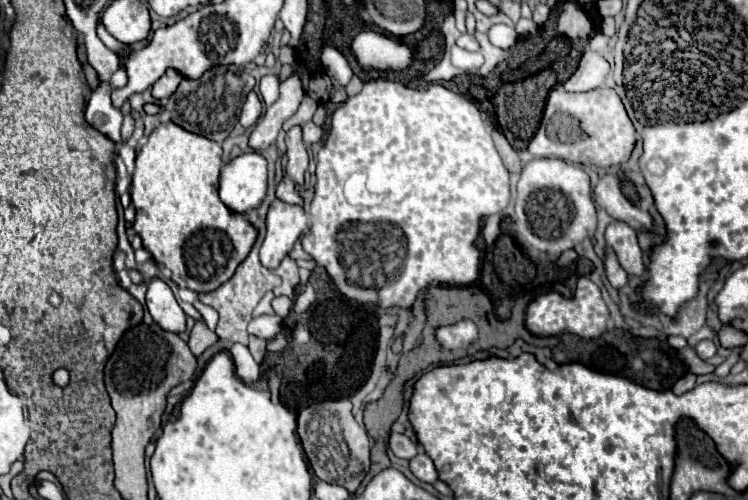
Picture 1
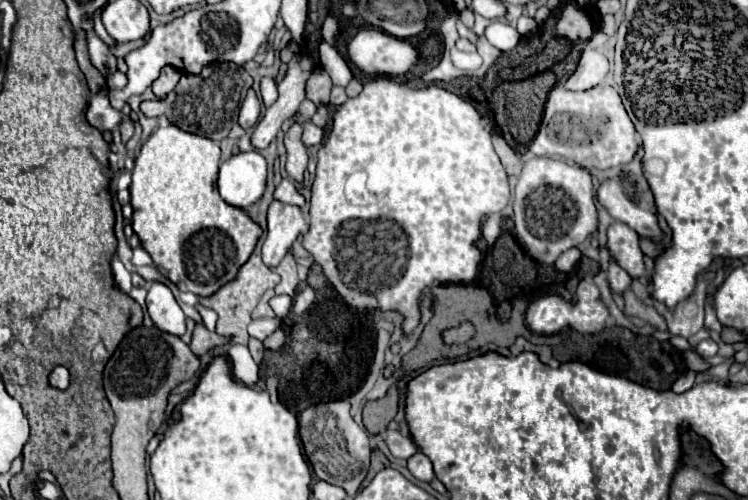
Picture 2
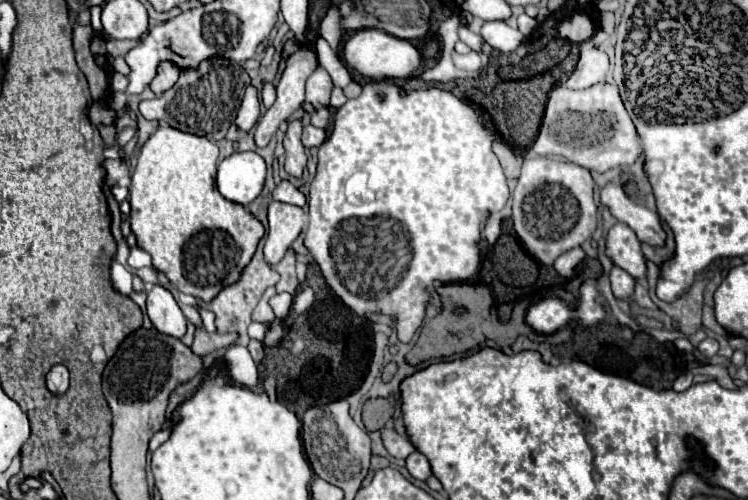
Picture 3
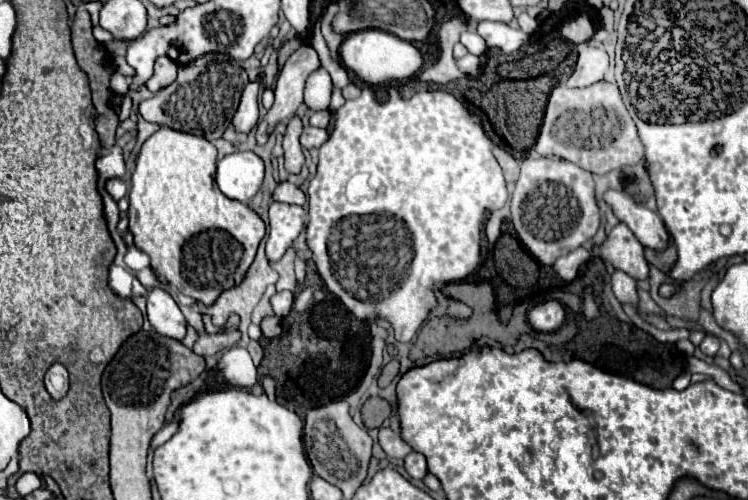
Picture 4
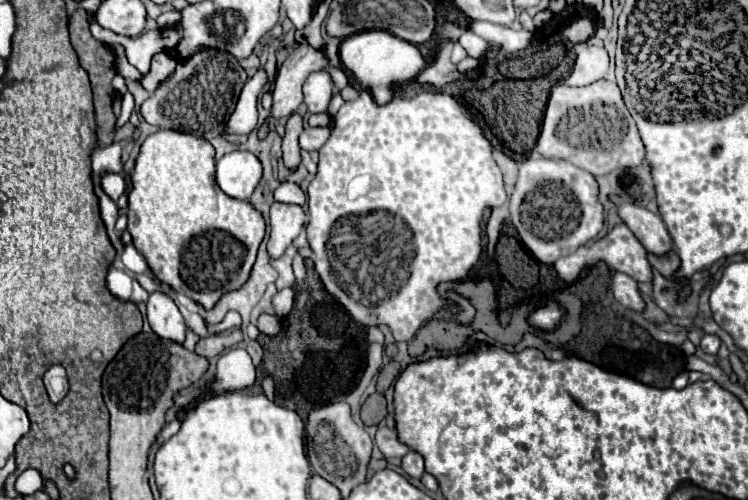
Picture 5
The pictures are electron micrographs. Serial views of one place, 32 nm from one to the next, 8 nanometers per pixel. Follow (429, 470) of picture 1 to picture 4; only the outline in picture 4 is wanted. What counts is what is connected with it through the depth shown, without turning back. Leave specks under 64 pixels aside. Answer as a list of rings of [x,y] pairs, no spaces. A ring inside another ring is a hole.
[[[410,452],[404,460],[404,468],[412,478],[418,478],[418,480],[424,480],[424,476],[428,474],[426,458],[420,452]]]

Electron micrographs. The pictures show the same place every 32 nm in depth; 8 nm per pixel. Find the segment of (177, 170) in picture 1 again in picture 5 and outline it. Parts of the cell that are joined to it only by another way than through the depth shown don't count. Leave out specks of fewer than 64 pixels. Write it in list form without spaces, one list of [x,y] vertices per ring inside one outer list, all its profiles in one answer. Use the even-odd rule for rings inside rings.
[[[158,130],[148,136],[140,148],[128,194],[128,232],[132,234],[136,250],[148,258],[148,266],[160,282],[168,282],[172,288],[182,290],[204,308],[212,308],[224,292],[238,290],[248,280],[258,246],[264,238],[262,214],[248,202],[234,200],[218,188],[214,180],[214,156],[208,154],[216,154],[216,150],[204,138],[176,130]],[[230,236],[242,244],[230,244]],[[204,254],[208,254],[210,262],[204,262]]]

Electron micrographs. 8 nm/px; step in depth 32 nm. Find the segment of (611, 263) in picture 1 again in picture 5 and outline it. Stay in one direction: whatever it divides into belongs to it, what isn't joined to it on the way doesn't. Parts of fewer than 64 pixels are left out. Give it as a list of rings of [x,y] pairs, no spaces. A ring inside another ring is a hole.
[[[616,272],[612,276],[612,292],[616,296],[616,300],[626,306],[626,308],[632,308],[632,310],[638,310],[642,312],[644,310],[644,302],[640,298],[640,292],[638,292],[638,284],[634,278],[630,278],[628,274],[622,274],[622,272]]]

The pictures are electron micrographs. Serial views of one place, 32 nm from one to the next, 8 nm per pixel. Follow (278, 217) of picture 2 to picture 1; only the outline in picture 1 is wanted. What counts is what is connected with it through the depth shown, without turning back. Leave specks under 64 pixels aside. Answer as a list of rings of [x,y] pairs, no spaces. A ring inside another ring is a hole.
[[[274,200],[266,218],[266,238],[260,248],[260,262],[274,270],[280,266],[280,260],[288,256],[294,248],[294,242],[302,236],[308,226],[308,216],[302,206],[286,204],[282,200]]]

